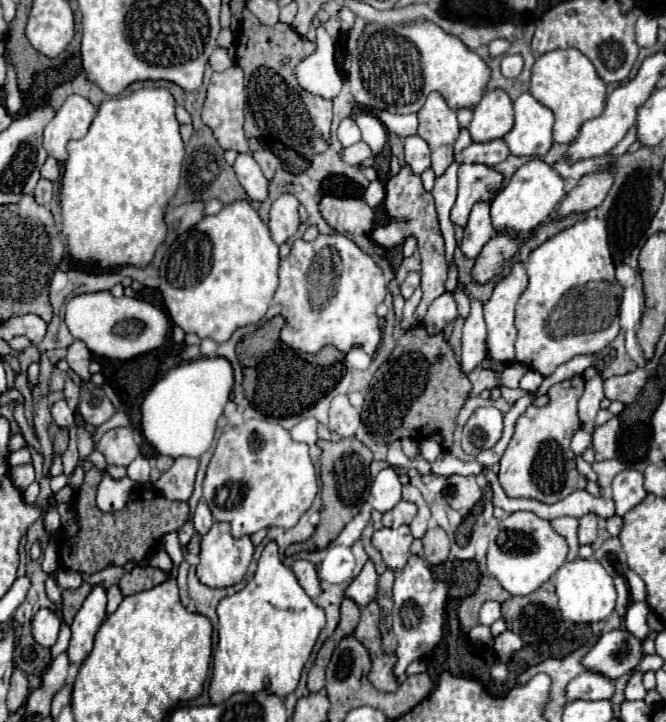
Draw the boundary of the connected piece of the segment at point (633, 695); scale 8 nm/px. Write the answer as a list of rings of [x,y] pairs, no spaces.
[[[642,673],[632,675],[632,679],[630,679],[628,685],[626,685],[624,695],[626,695],[628,701],[642,701],[642,699],[644,699],[646,689],[644,689],[644,685],[642,685]]]

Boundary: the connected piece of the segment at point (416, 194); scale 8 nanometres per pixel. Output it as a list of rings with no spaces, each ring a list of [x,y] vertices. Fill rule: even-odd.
[[[410,167],[400,169],[398,175],[390,177],[386,183],[386,199],[384,199],[384,207],[388,211],[388,215],[392,217],[392,221],[388,225],[380,225],[372,231],[372,241],[380,247],[394,247],[398,243],[404,243],[406,237],[414,235],[418,239],[418,251],[422,257],[422,301],[416,309],[416,319],[422,321],[422,317],[426,315],[428,305],[446,293],[446,277],[448,277],[448,263],[444,257],[444,239],[438,227],[438,215],[436,215],[436,207],[434,207],[434,197],[432,193],[424,191],[420,177],[414,177],[414,173],[410,173]]]

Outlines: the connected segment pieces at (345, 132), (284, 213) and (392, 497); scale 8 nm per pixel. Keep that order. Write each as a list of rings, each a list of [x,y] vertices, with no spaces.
[[[348,117],[348,119],[344,119],[340,123],[340,127],[338,127],[338,139],[340,139],[342,147],[350,147],[350,145],[354,145],[354,143],[360,141],[360,129],[358,129],[358,125],[356,125],[356,121],[352,117]]]
[[[290,193],[280,195],[272,207],[270,207],[270,219],[268,219],[268,227],[272,233],[274,243],[282,245],[290,235],[296,233],[300,225],[300,217],[298,217],[298,199]]]
[[[386,467],[374,477],[365,506],[371,511],[376,510],[380,513],[386,513],[400,499],[402,499],[402,485],[398,481],[398,475],[392,467]]]

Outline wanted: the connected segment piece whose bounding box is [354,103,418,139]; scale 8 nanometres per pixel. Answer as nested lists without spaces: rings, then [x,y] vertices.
[[[354,103],[354,109],[376,115],[382,121],[382,125],[388,129],[388,133],[394,133],[398,139],[406,139],[406,137],[414,135],[418,129],[418,117],[414,113],[412,115],[394,115],[394,113],[376,109],[376,107],[364,107],[360,103]]]

